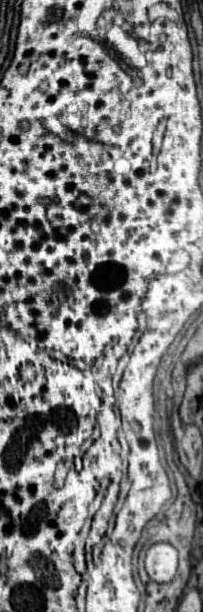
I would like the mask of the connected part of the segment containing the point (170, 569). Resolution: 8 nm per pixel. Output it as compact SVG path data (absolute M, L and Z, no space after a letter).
M156 543L146 551L146 571L152 581L168 583L178 569L178 551L170 543Z

